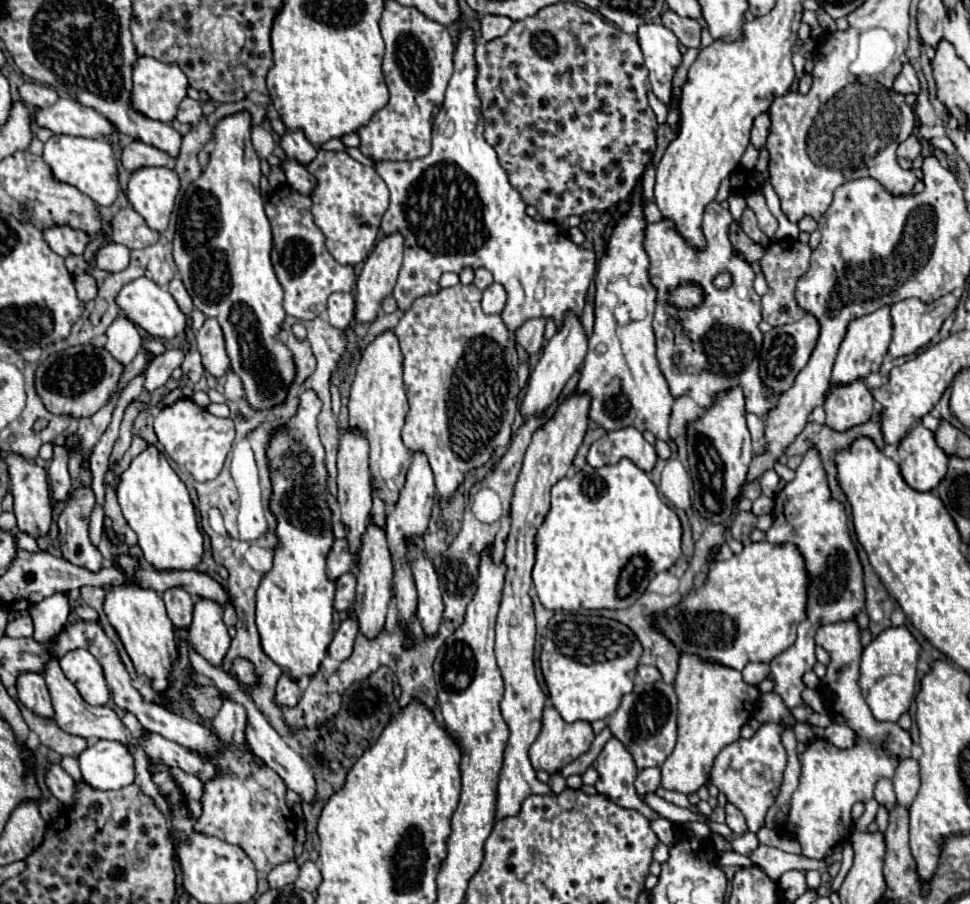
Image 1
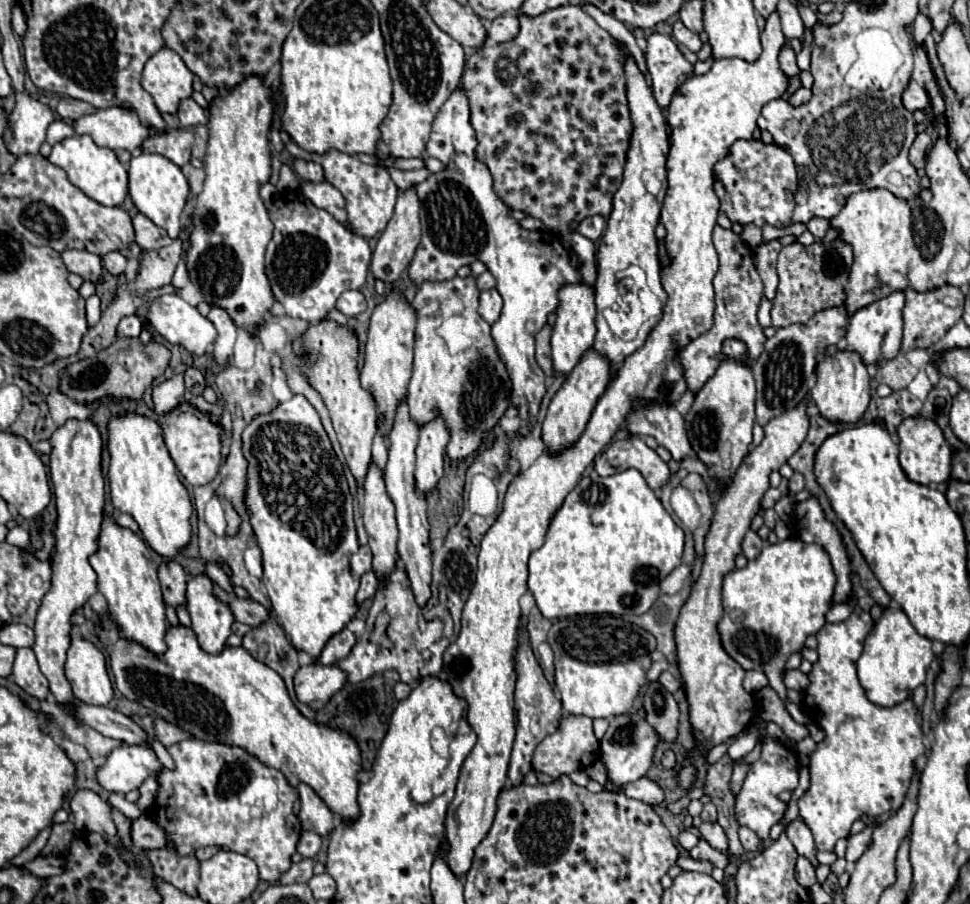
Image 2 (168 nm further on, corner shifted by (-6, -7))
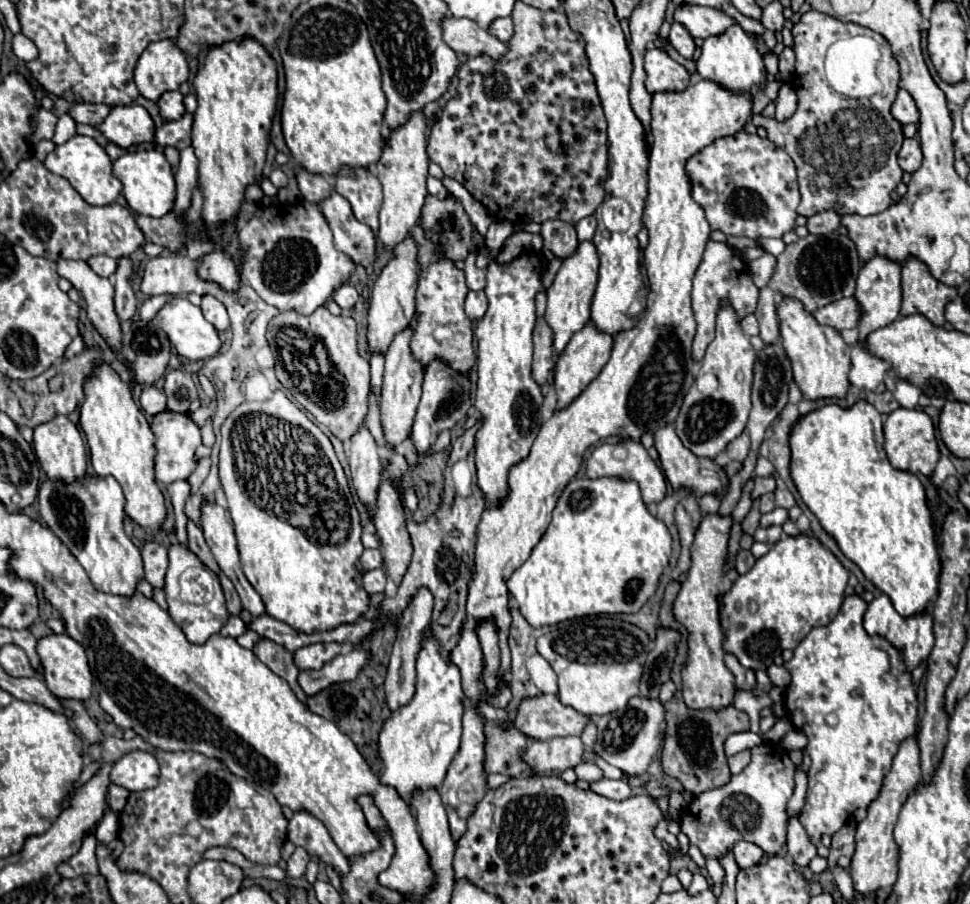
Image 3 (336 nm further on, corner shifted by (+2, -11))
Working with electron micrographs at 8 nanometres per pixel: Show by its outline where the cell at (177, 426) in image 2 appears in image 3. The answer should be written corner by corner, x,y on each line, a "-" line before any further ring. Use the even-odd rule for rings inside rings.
162,411
154,415
152,431
156,435
156,459
154,459
156,479
162,483
174,483
180,479
188,479
196,471
196,465
198,465
194,459
194,453
200,447
200,427
186,413

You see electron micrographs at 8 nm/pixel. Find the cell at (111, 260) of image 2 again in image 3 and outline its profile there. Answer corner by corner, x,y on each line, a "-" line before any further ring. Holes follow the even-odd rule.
96,255
96,257
90,257
90,259
88,259
88,265
90,265
100,277
110,277
110,275
116,273
118,261
112,259
112,257
106,257
106,255

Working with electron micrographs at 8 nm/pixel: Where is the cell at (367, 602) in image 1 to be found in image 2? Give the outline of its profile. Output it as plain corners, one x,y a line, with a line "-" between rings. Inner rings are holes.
372,461
364,479
364,527
366,533
370,537
370,549
374,553
374,563
372,569
378,577
388,575
396,561
398,561
398,553
396,553
396,541
398,541
398,527
396,527
396,517
394,517
394,503
386,493
386,485
384,485
384,477
382,477
382,469

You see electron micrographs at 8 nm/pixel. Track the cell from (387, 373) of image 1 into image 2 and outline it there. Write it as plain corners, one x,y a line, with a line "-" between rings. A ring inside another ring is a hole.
394,287
390,295
386,295
384,301
376,305
370,317
368,343
364,347
364,367
362,367
360,381
362,385
368,385
368,389
372,389
372,395
376,397
378,413
380,409
384,409
384,423
382,423
384,435
388,435
388,429
392,429
392,413
396,413
396,405
408,393
408,381
412,377
414,327
416,327
416,311
404,299
398,287

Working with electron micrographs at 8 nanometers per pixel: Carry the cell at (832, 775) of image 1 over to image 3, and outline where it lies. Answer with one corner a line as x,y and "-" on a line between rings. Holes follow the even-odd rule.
846,597
838,615
828,625
814,627
794,649
792,661
784,663
792,675
792,683
786,691
786,709
790,721
804,721
800,729
808,737
806,753
812,759
808,771
808,795
800,813
800,823
814,845
820,843
822,835
834,835
858,807
866,809
876,801
900,743
916,735
918,703
912,677
904,669
900,653
886,639
872,637
864,631
864,609
866,603
862,597
-
848,689
864,689
864,697
860,697
860,701
852,701
852,697
848,697

